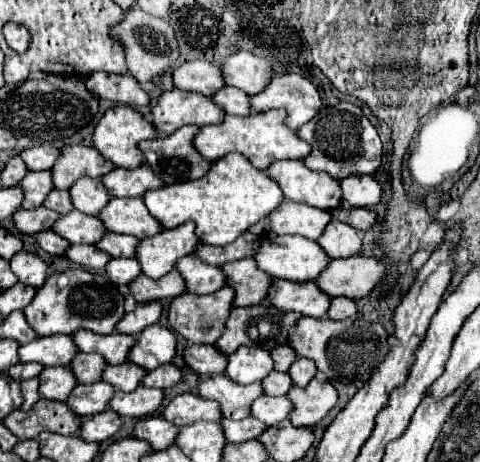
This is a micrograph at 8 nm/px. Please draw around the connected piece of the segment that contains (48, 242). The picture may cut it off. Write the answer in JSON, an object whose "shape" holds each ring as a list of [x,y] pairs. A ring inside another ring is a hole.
{"shape":[[[45,230],[45,232],[39,232],[35,234],[35,240],[37,244],[47,252],[47,254],[55,254],[55,256],[61,256],[65,252],[65,248],[69,246],[69,242],[65,238],[59,238],[55,232],[51,230]]]}

